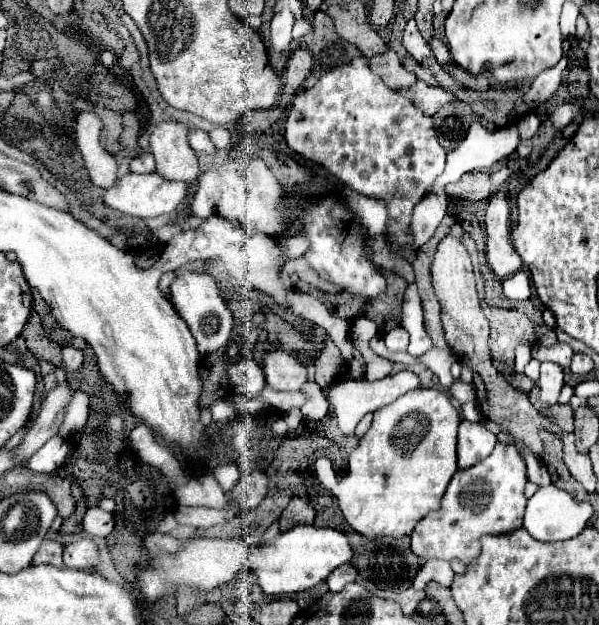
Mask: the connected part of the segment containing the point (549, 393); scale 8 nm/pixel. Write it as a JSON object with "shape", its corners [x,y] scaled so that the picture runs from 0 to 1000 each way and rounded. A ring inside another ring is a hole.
{"shape":[[[905,581],[902,584],[902,610],[898,610],[898,619],[905,626],[902,638],[918,648],[928,648],[938,616],[942,616],[938,587],[928,581]]]}

